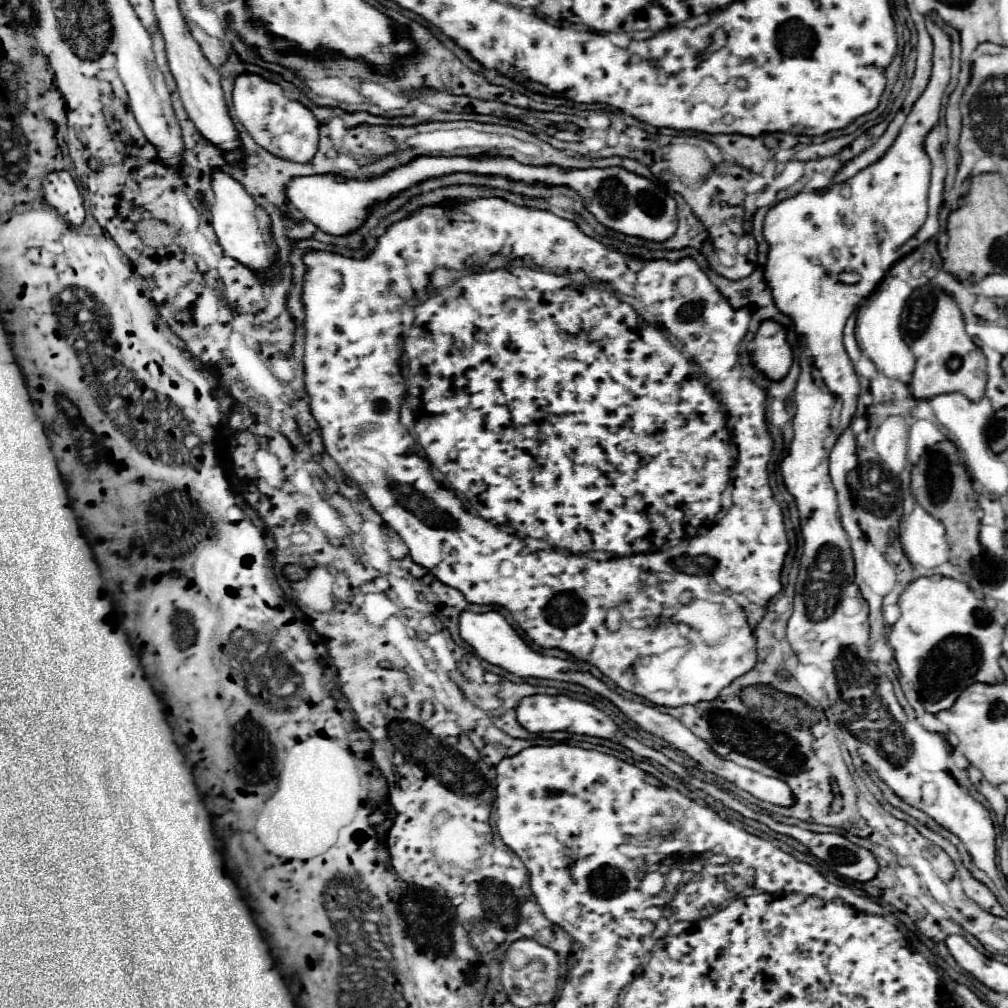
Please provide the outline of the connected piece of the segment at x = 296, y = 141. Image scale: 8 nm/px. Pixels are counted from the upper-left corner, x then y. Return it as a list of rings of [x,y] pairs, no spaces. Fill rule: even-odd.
[[[239,74],[233,84],[233,108],[251,138],[267,152],[299,164],[305,164],[315,156],[319,142],[317,118],[307,106],[287,98],[279,84],[269,82],[259,74]]]

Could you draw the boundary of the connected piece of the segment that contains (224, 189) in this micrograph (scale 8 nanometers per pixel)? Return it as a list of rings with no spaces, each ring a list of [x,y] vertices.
[[[213,168],[211,172],[211,188],[215,194],[215,202],[211,206],[211,224],[215,228],[215,234],[223,246],[223,250],[239,260],[241,264],[255,270],[259,276],[269,276],[269,266],[275,262],[277,246],[271,238],[271,218],[269,214],[251,198],[251,194],[245,192],[245,188],[227,172]]]

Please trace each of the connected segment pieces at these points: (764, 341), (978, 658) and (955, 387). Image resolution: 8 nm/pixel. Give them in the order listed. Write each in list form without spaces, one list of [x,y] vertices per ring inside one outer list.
[[[763,320],[753,338],[753,362],[771,380],[781,380],[791,368],[787,330],[775,320]]]
[[[945,576],[917,578],[901,594],[899,608],[901,616],[891,626],[889,644],[895,650],[901,680],[913,686],[927,712],[937,714],[951,708],[969,684],[999,684],[1005,680],[997,662],[1003,654],[1003,618],[991,604],[977,598],[967,584]]]
[[[923,286],[921,290],[913,292],[901,318],[901,332],[903,340],[917,358],[913,380],[909,384],[915,398],[929,400],[947,392],[959,392],[973,402],[983,398],[987,384],[985,356],[965,332],[963,314],[947,292],[935,286]]]

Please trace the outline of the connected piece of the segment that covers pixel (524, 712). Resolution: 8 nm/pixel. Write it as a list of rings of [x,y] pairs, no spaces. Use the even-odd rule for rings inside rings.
[[[557,694],[557,696],[525,696],[519,706],[517,706],[517,722],[533,732],[533,734],[539,734],[539,732],[571,732],[571,734],[587,734],[587,736],[599,736],[599,738],[607,738],[607,740],[613,740],[617,744],[623,744],[625,748],[633,750],[635,754],[643,756],[643,758],[651,758],[663,766],[667,766],[671,772],[675,772],[679,778],[687,778],[689,772],[681,766],[681,764],[675,764],[673,760],[665,758],[665,754],[661,754],[659,750],[653,750],[649,746],[643,746],[641,742],[637,742],[635,738],[629,738],[625,732],[619,730],[619,726],[609,718],[605,716],[599,708],[595,708],[593,704],[587,704],[587,702],[581,702],[581,700],[575,700],[575,698],[569,698],[569,696],[563,696],[563,694]]]

